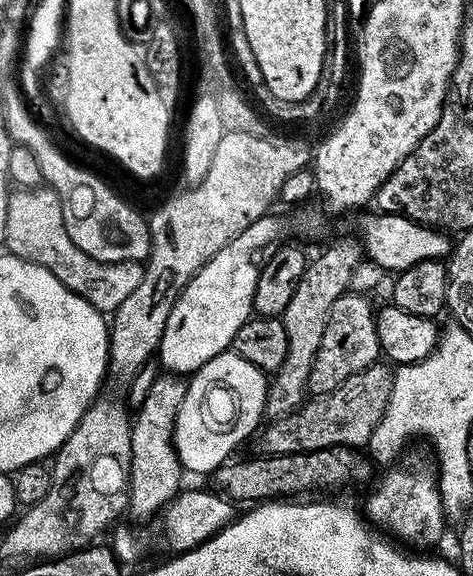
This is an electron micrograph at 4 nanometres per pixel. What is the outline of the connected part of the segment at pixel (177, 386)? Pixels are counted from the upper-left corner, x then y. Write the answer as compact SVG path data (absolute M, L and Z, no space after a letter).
M168 371L162 372L151 383L151 391L147 391L147 399L143 399L141 408L136 410L131 421L131 467L129 468L129 504L128 516L138 517L145 521L148 517L156 518L161 510L182 492L181 461L177 458L177 448L173 445L173 424L177 422L177 409L183 407L183 399L187 395L188 380L184 376Z

